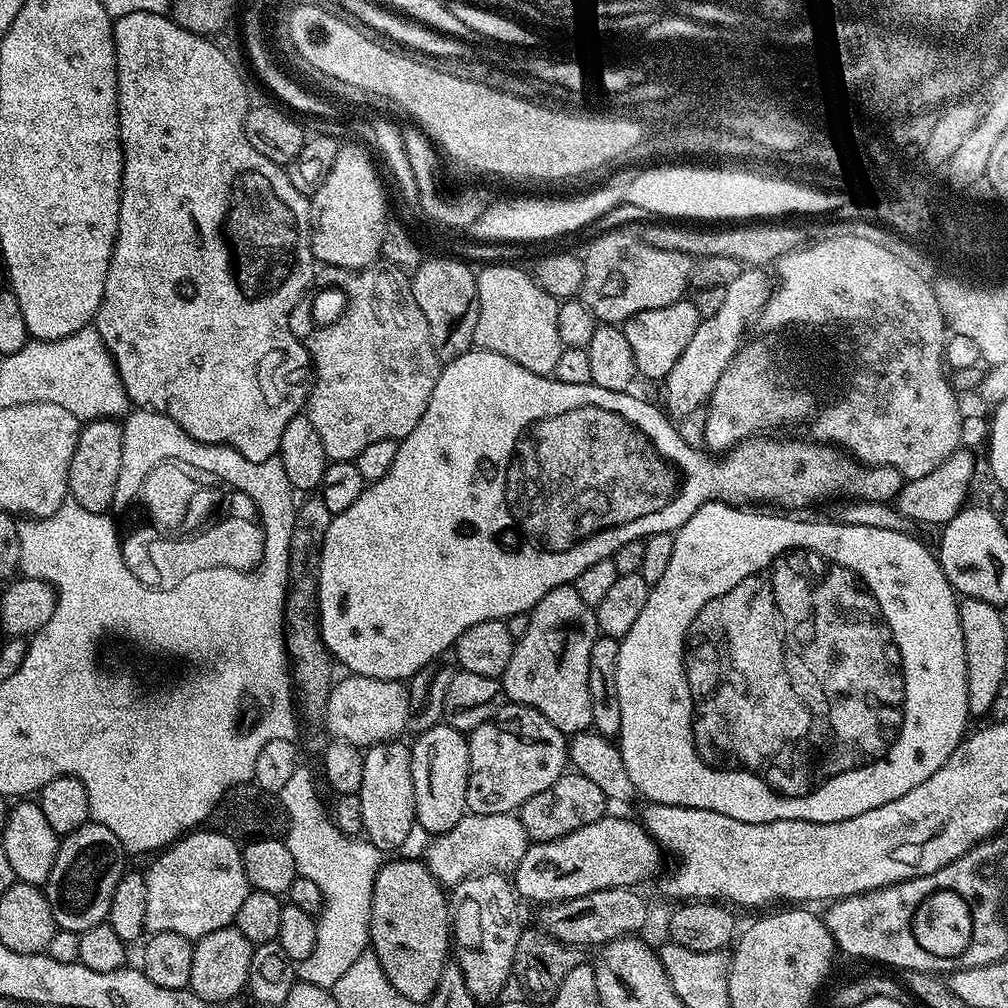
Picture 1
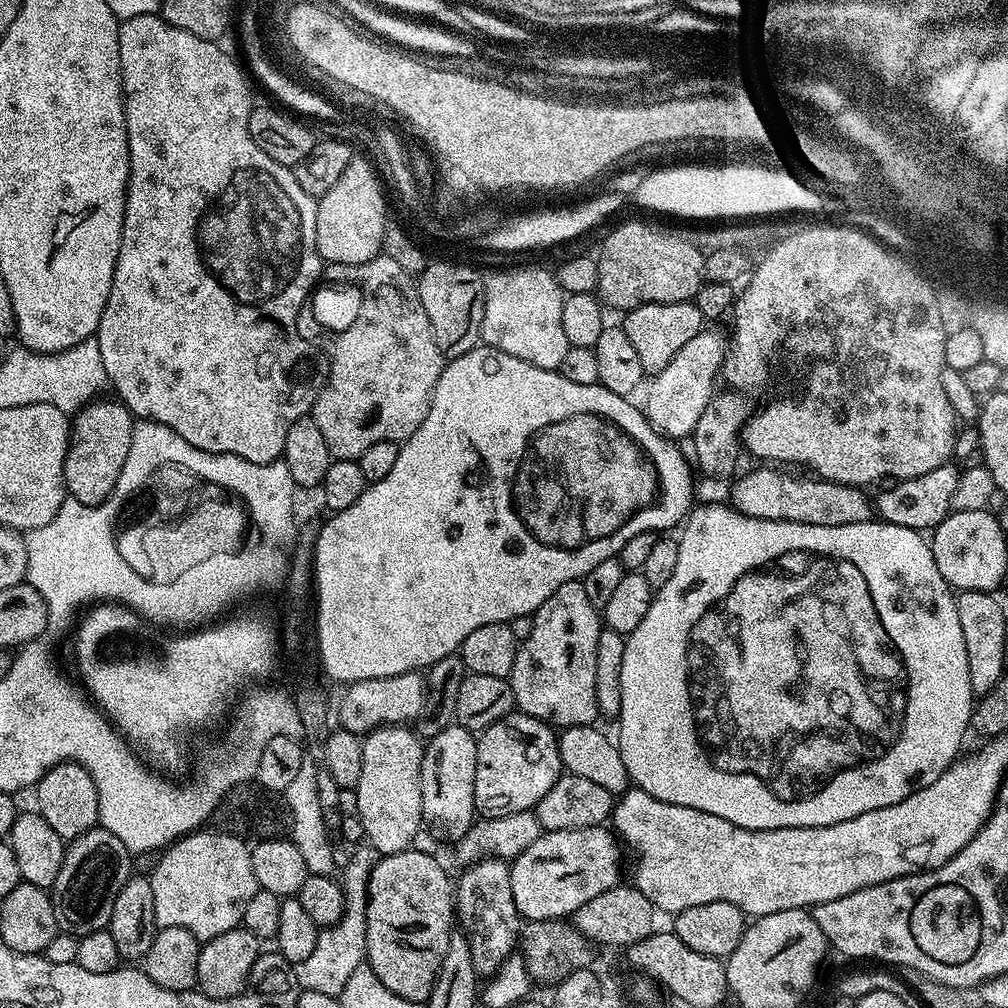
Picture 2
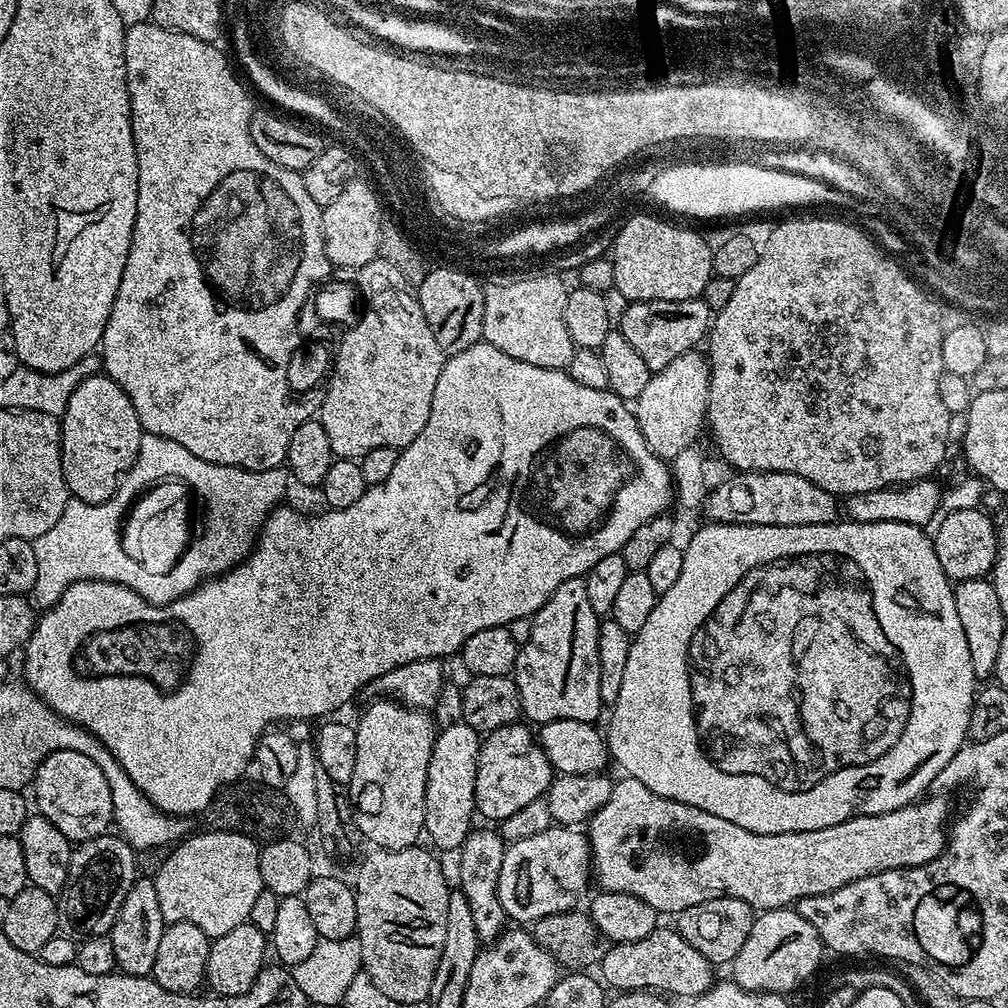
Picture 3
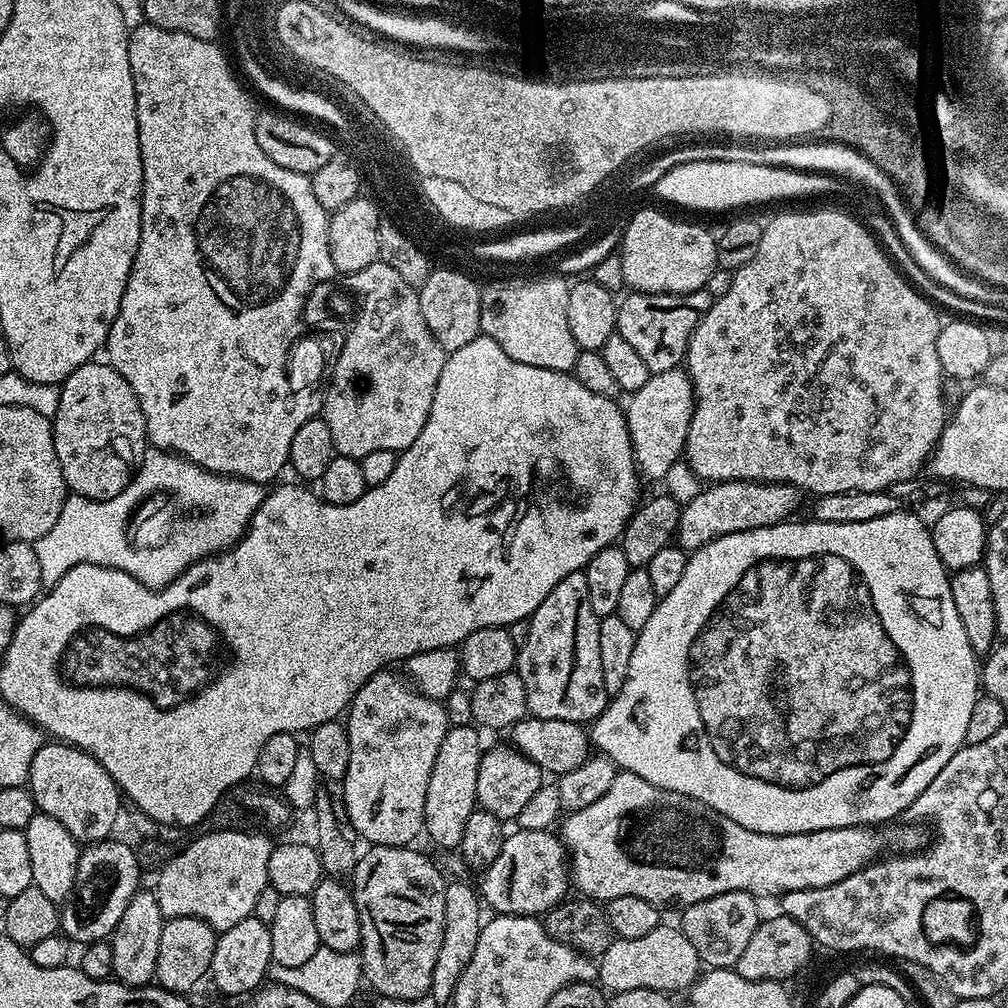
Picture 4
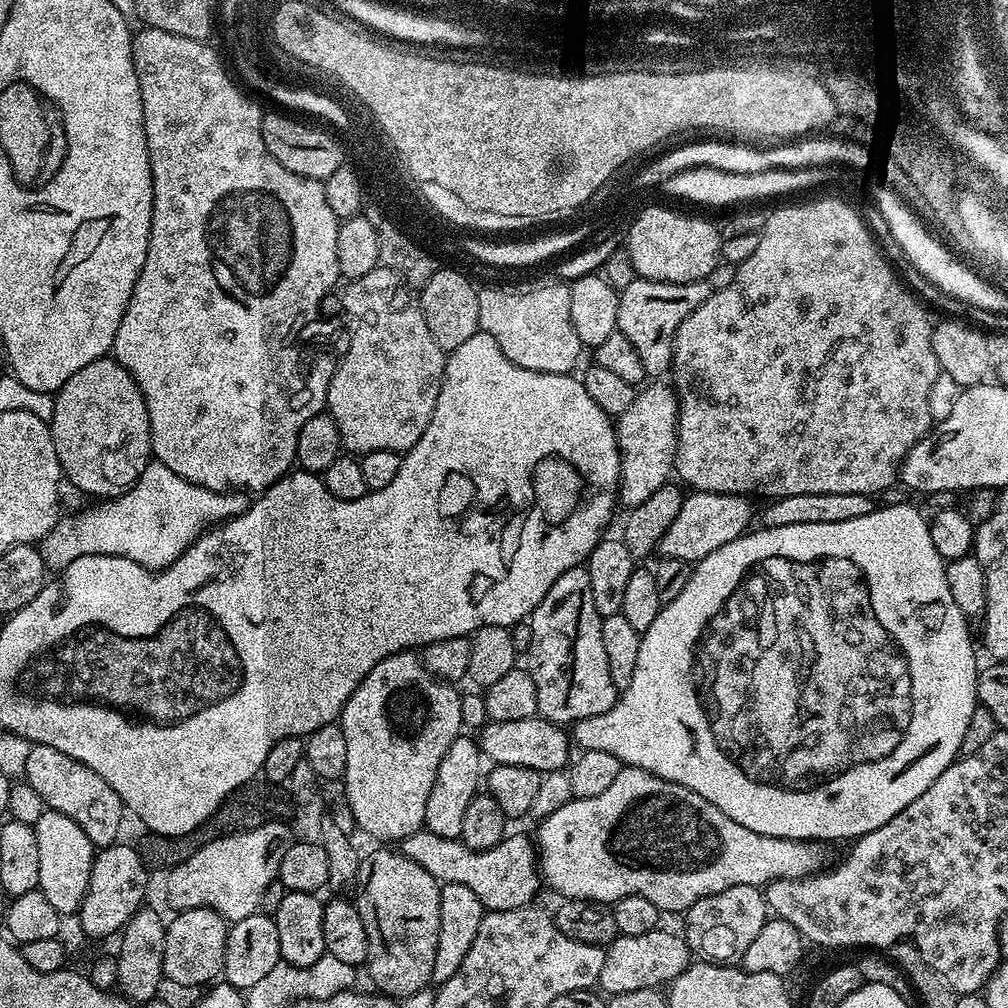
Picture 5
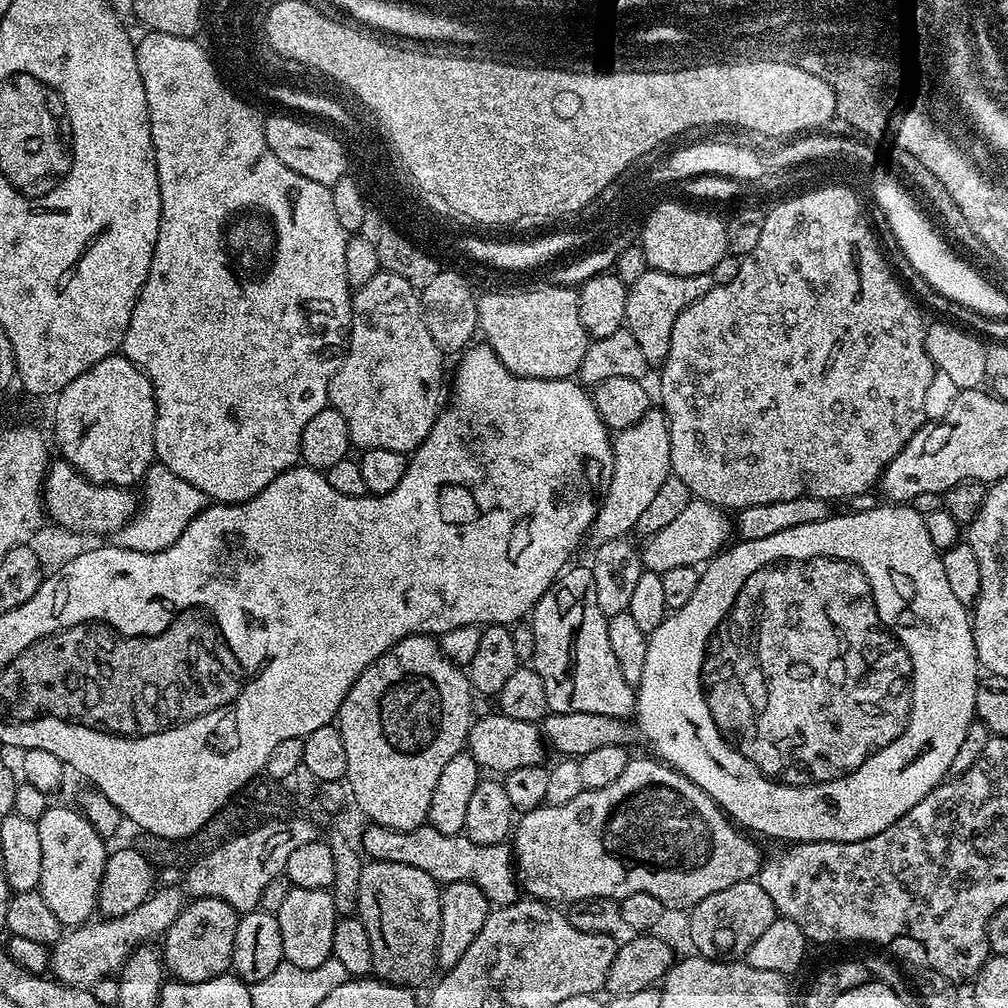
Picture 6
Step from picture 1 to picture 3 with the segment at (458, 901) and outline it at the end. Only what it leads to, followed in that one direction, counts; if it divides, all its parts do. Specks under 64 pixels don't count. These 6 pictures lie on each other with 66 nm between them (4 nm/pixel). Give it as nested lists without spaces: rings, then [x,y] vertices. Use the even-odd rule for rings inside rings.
[[[473,827],[464,839],[464,845],[458,850],[460,856],[460,884],[459,891],[463,892],[466,902],[470,902],[470,911],[474,917],[474,930],[478,930],[481,942],[496,940],[506,928],[506,917],[502,902],[498,896],[498,876],[502,874],[502,858],[506,841],[495,827]]]

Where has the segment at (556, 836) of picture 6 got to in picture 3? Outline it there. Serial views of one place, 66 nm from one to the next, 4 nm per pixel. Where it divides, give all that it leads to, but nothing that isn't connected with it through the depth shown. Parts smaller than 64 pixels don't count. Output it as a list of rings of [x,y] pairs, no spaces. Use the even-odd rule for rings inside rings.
[[[625,775],[623,779],[613,783],[606,806],[593,814],[586,825],[592,846],[594,880],[603,891],[634,894],[634,898],[650,902],[658,914],[675,914],[686,910],[686,906],[698,906],[698,902],[723,896],[738,898],[754,910],[795,906],[802,898],[833,892],[870,874],[923,866],[943,854],[950,835],[948,804],[944,801],[947,799],[940,794],[929,795],[886,814],[855,816],[822,830],[758,834],[742,830],[742,826],[718,818],[718,814],[706,814],[706,810],[698,810],[698,806],[662,798],[632,776]]]

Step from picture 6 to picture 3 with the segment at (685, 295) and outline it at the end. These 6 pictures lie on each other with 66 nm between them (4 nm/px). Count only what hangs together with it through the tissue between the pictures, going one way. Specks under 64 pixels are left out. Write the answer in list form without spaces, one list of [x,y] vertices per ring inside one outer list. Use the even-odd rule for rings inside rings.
[[[702,299],[683,300],[682,302],[666,302],[665,300],[634,300],[627,305],[628,309],[618,316],[618,331],[638,350],[638,355],[645,360],[650,371],[663,370],[678,354],[686,354],[697,347],[696,343],[703,341],[708,335],[708,329],[714,319],[714,312]]]

